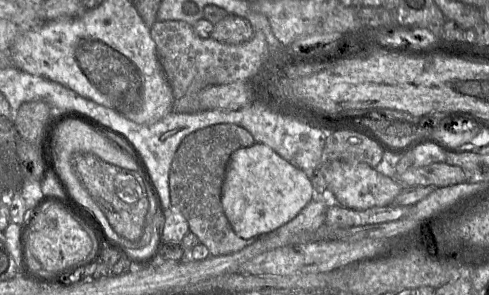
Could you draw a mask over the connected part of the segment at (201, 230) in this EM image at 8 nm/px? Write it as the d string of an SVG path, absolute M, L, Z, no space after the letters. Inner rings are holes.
M220 123L197 130L180 143L172 161L169 174L169 197L171 206L178 209L186 219L189 231L206 246L210 256L238 252L263 236L242 239L233 231L221 205L222 184L231 154L239 148L255 144L251 133L245 128Z

